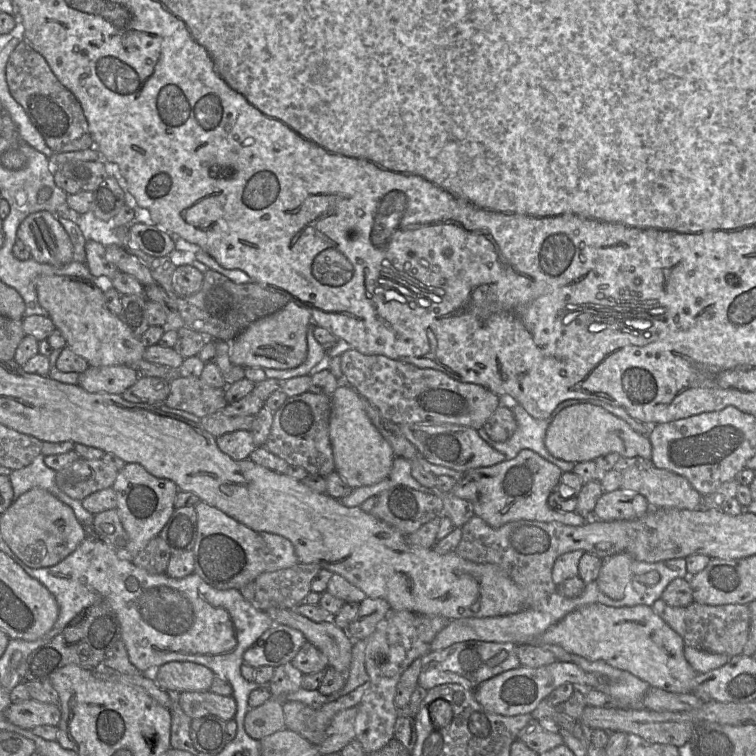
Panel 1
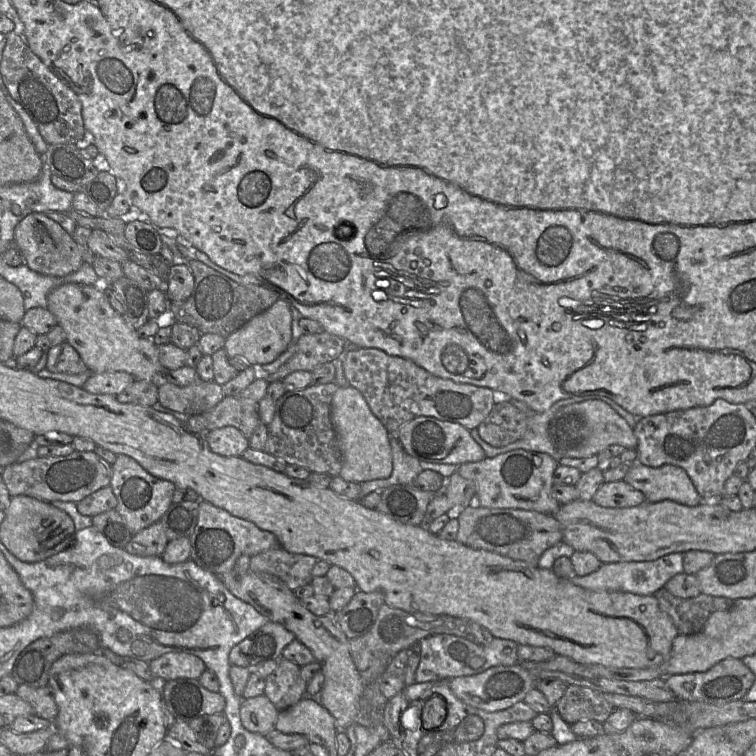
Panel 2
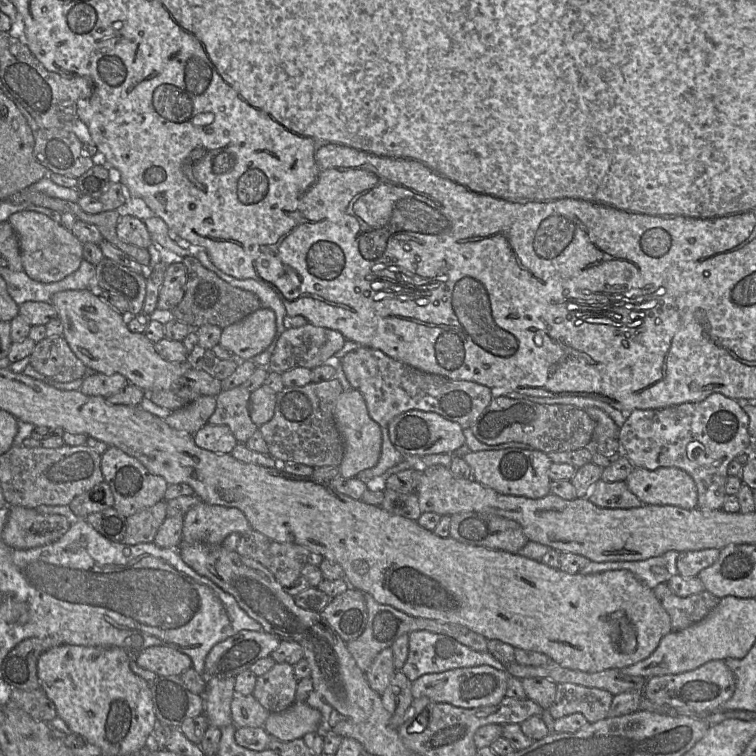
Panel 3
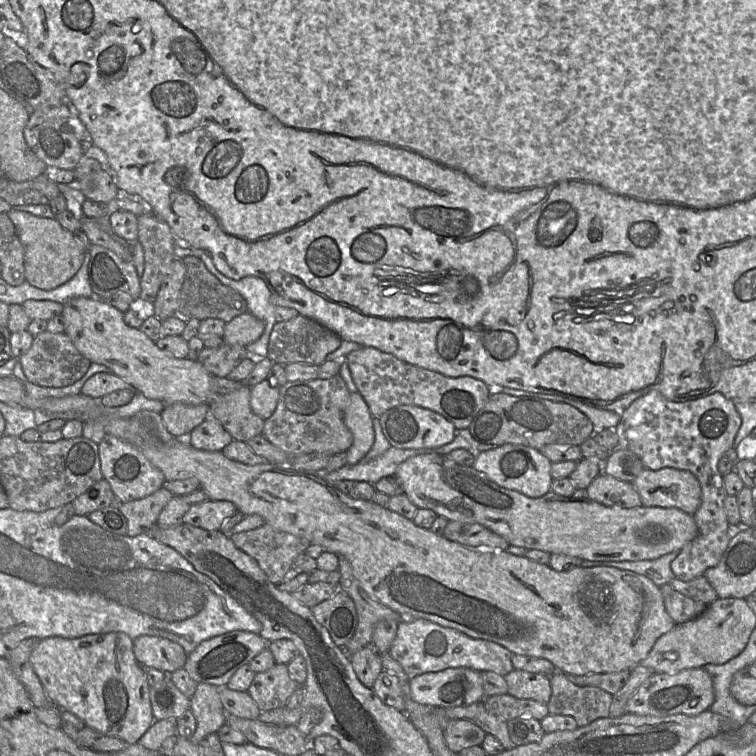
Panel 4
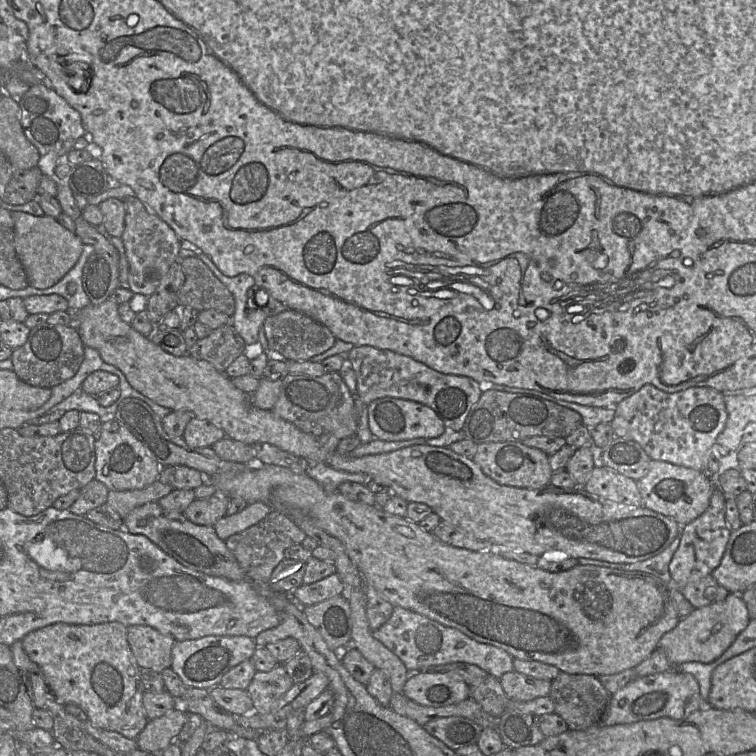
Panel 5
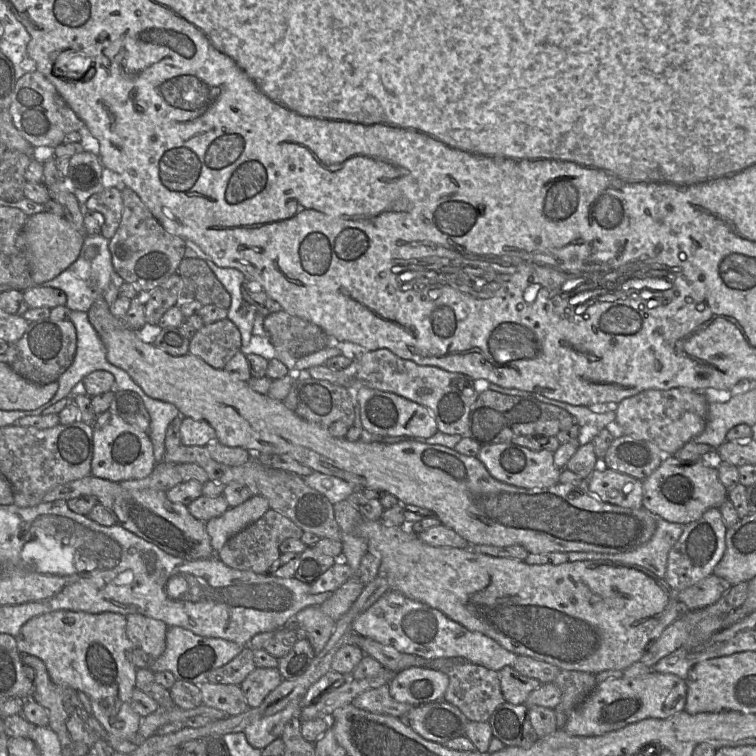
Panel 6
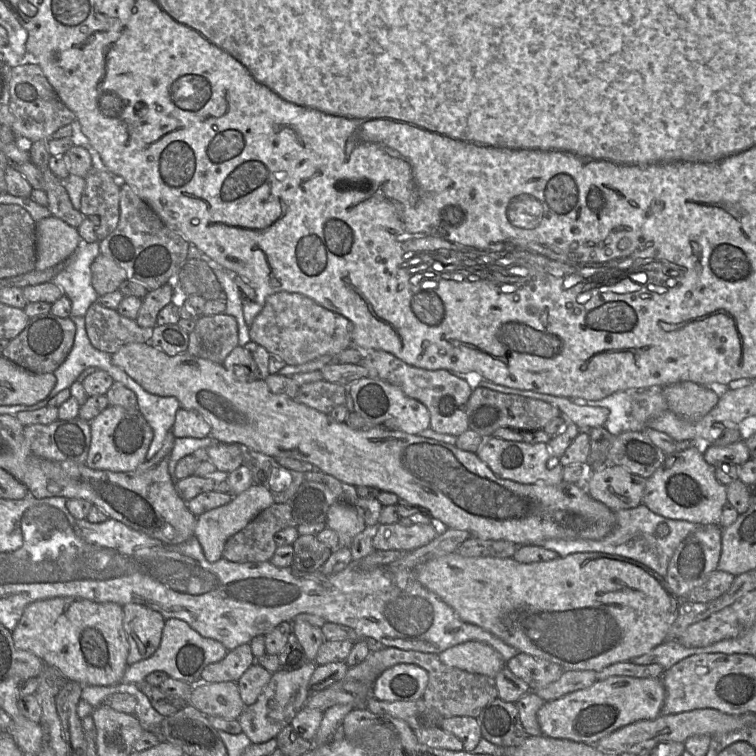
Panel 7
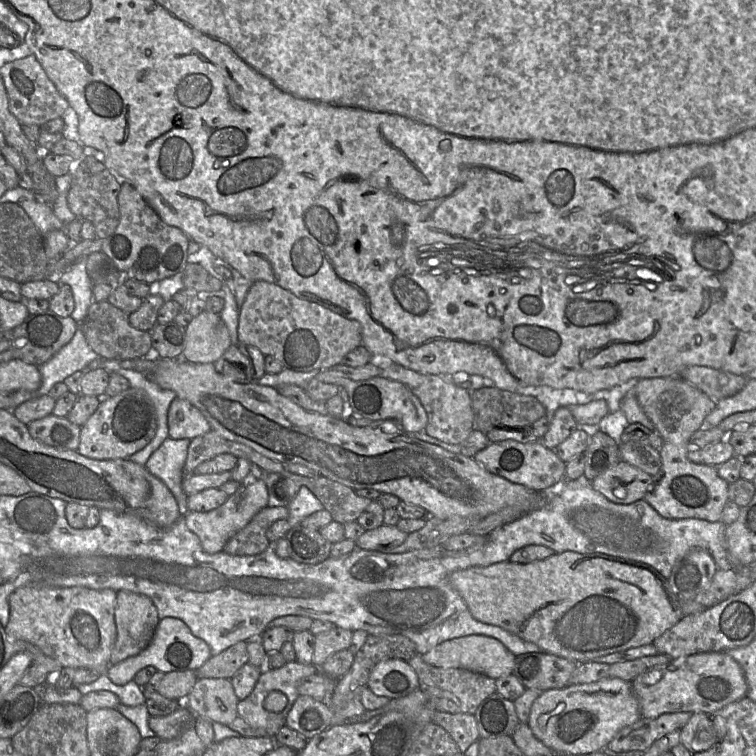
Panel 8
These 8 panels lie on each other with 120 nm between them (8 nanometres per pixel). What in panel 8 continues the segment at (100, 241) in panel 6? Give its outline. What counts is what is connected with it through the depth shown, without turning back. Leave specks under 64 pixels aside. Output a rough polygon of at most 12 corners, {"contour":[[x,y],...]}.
{"contour":[[86,259],[55,277],[71,287],[74,311],[71,318],[84,321],[94,302],[93,283]]}

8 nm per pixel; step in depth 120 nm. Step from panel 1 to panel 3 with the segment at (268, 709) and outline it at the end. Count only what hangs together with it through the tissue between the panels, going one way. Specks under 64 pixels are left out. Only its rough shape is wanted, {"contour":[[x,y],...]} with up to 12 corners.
{"contour":[[235,693],[237,727],[262,727],[269,714],[253,694]]}

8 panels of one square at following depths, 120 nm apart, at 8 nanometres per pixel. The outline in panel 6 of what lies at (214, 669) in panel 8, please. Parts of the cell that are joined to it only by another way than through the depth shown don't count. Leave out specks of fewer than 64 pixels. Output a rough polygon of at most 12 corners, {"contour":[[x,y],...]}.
{"contour":[[245,645],[231,661],[213,670],[208,682],[240,685],[255,668]]}

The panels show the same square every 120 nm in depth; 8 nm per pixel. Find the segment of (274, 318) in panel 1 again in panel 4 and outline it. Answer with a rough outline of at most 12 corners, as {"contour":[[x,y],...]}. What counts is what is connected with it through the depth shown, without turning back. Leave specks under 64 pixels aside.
{"contour":[[245,312],[225,324],[223,341],[246,347],[261,337],[262,320]]}

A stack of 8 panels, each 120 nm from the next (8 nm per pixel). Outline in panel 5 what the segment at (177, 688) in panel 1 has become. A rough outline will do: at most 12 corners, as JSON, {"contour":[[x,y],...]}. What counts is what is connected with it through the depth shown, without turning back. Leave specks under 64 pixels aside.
{"contour":[[151,626],[127,627],[138,666],[170,668],[175,639]]}

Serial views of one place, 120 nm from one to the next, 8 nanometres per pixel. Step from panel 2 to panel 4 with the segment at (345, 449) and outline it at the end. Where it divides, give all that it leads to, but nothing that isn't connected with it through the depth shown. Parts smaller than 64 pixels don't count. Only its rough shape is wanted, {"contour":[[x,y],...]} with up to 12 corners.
{"contour":[[358,391],[350,394],[344,422],[353,435],[347,465],[375,441],[373,416]]}

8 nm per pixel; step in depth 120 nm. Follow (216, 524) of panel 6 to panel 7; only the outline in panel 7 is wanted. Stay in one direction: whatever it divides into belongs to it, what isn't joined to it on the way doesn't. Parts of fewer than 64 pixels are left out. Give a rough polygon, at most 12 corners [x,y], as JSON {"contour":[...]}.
{"contour":[[253,484],[228,504],[197,516],[194,536],[206,560],[273,503]]}

